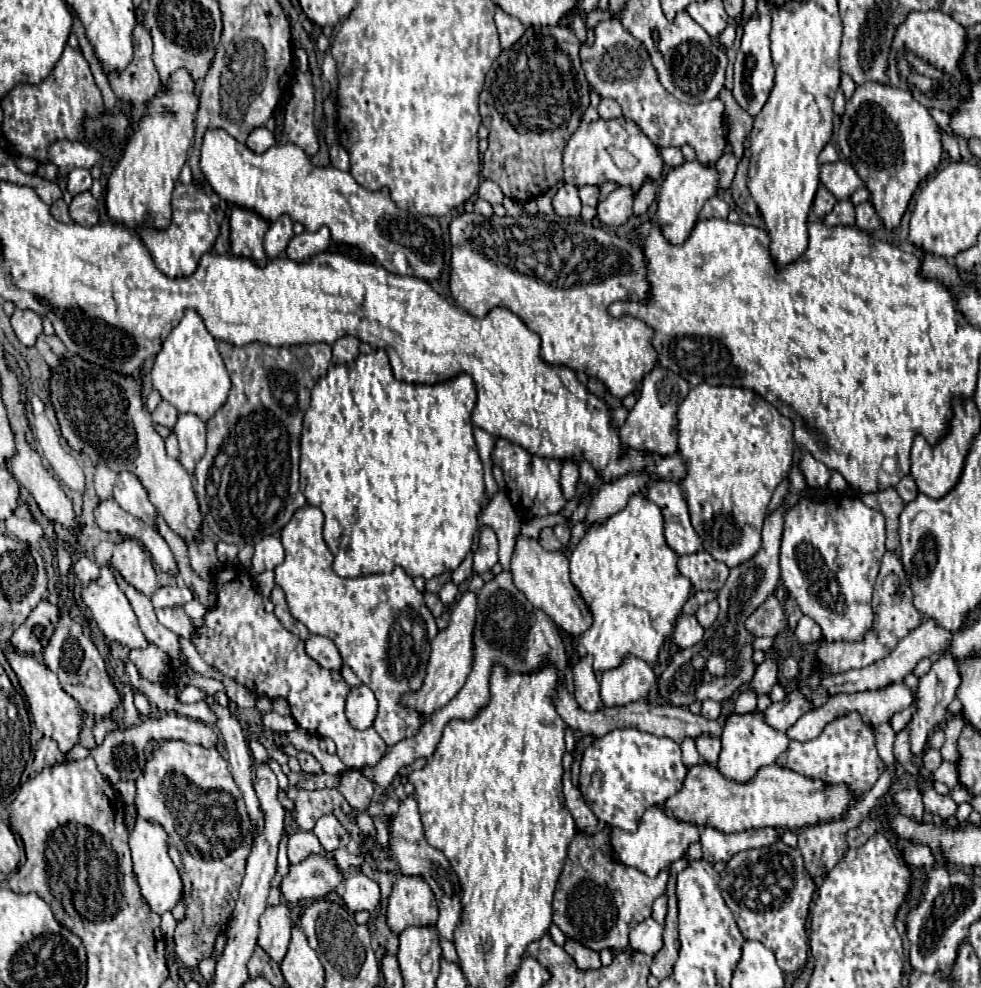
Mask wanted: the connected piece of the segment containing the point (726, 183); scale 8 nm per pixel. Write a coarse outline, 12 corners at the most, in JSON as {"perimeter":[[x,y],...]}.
{"perimeter":[[722,155],[716,163],[720,189],[728,191],[738,159]]}

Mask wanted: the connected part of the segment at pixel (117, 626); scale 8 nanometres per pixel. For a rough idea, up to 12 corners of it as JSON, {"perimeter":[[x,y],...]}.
{"perimeter":[[108,565],[82,601],[108,641],[144,649],[136,613]]}

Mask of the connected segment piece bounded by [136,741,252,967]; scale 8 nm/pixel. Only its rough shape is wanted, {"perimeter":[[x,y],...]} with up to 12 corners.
{"perimeter":[[164,741],[138,817],[182,857],[176,957],[226,929],[252,847],[216,749]]}

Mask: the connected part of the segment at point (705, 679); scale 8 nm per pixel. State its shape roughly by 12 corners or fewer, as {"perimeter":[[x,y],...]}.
{"perimeter":[[784,505],[730,569],[718,619],[660,675],[666,703],[726,701],[756,671],[746,619],[780,581]]}

